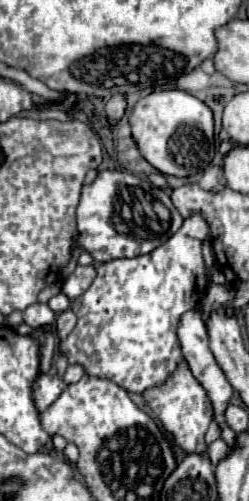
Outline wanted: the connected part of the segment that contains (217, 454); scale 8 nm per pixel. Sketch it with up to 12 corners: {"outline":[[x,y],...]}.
{"outline":[[222,438],[208,446],[212,466],[216,466],[226,454],[228,444]]}

